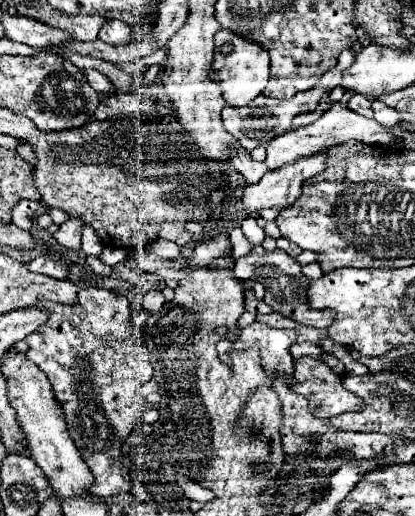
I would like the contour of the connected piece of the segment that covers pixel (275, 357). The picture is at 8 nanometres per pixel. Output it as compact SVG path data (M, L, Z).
M254 322L246 326L238 338L238 342L232 346L228 342L218 344L218 356L222 362L230 362L228 348L234 350L246 350L256 340L260 346L262 366L270 378L274 378L274 372L282 372L286 378L290 378L294 370L294 360L290 356L290 346L296 342L298 330L294 328L274 328L262 322Z

